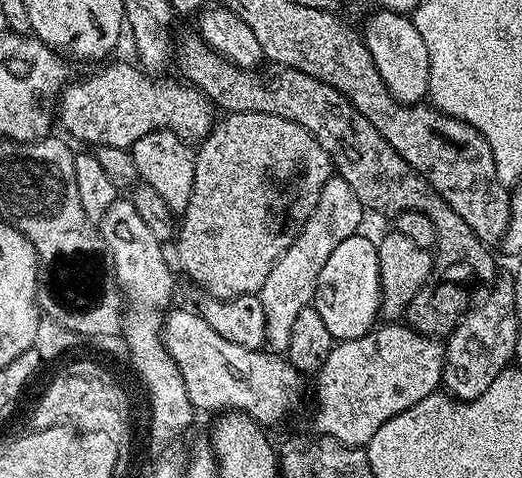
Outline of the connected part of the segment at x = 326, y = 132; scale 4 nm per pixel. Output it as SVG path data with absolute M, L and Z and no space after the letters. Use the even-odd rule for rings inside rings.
M197 32L186 34L179 42L177 39L173 43L172 62L175 67L178 65L179 72L183 74L179 75L189 85L197 86L211 103L218 105L219 102L224 108L223 111L255 110L300 124L300 128L309 132L316 140L316 144L320 144L320 148L328 152L337 177L348 180L348 188L356 192L356 200L362 205L363 211L375 210L378 214L393 216L405 210L411 210L424 212L424 216L432 220L432 228L436 228L436 244L432 247L434 267L428 280L420 288L420 292L416 292L416 296L412 296L412 300L406 305L405 325L430 338L441 339L443 336L449 336L471 305L470 289L473 286L485 287L495 281L496 273L494 274L494 258L490 255L491 247L479 240L476 232L472 232L472 228L464 224L464 219L458 213L452 212L452 208L448 208L448 200L444 200L444 196L437 194L426 183L424 176L420 176L416 168L412 168L412 164L408 164L408 160L404 160L404 156L400 156L400 152L396 152L396 148L392 148L392 144L388 144L388 140L384 140L384 136L380 136L380 132L376 132L376 128L368 124L365 116L343 94L336 92L336 88L316 80L316 76L308 76L296 68L287 66L270 64L267 65L267 70L236 66L224 56L217 54Z

